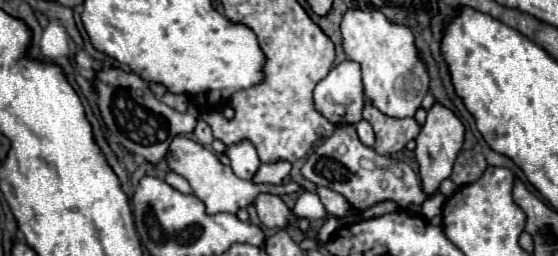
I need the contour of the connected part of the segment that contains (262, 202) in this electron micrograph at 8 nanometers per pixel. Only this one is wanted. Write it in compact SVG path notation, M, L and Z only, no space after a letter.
M261 193L255 199L255 209L257 209L257 215L259 215L259 219L261 219L261 223L265 227L285 229L285 227L293 225L295 229L301 229L301 231L309 231L311 229L309 221L295 217L291 213L291 209L287 207L287 203L281 197L277 197L277 195Z

